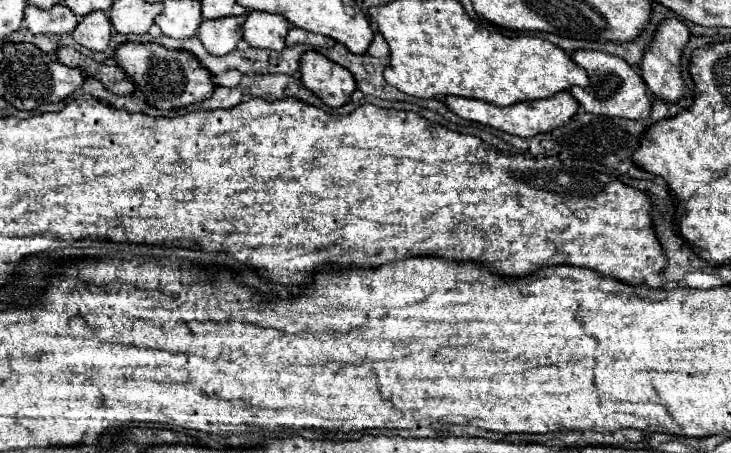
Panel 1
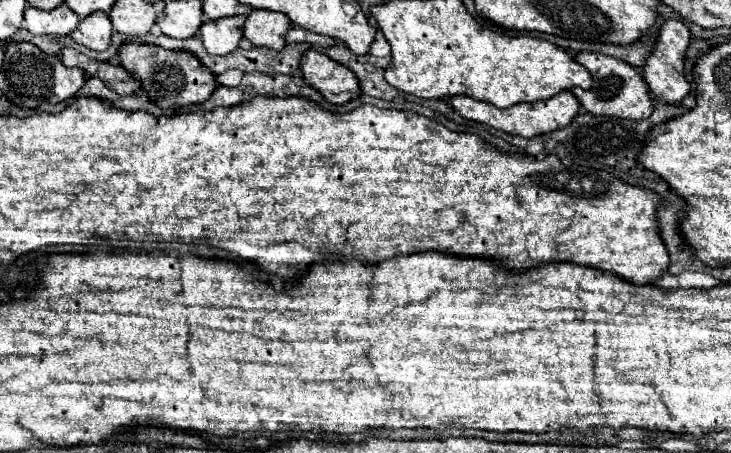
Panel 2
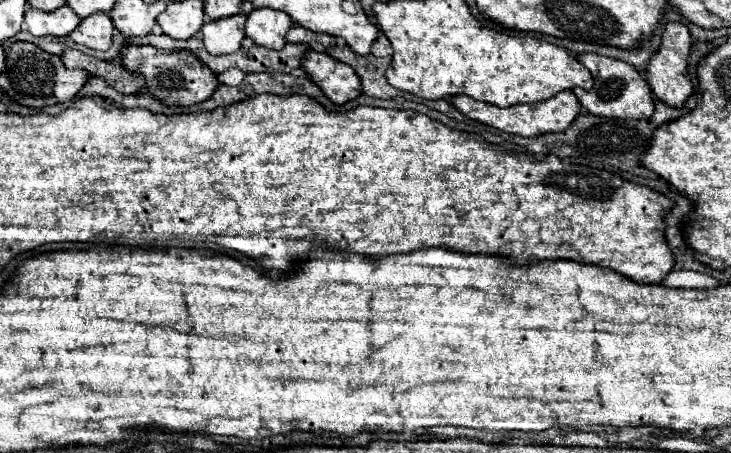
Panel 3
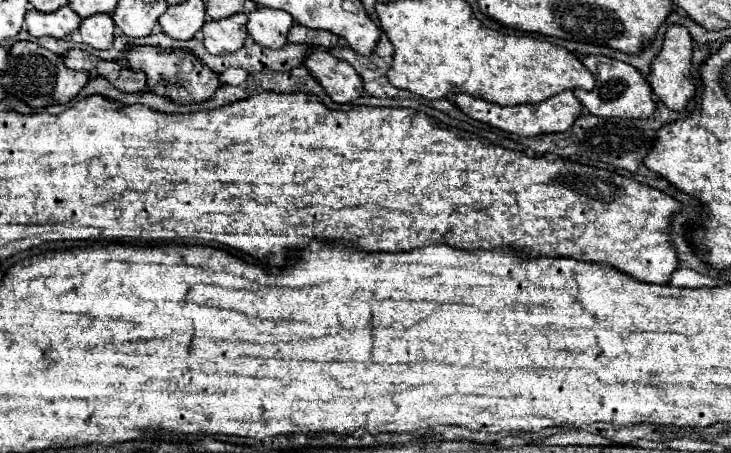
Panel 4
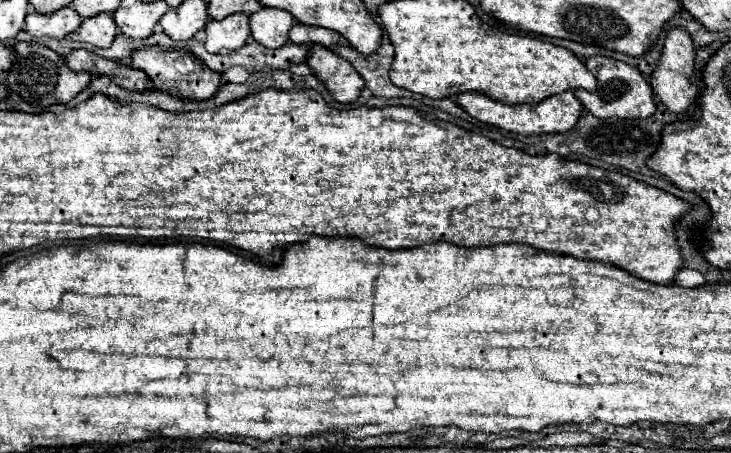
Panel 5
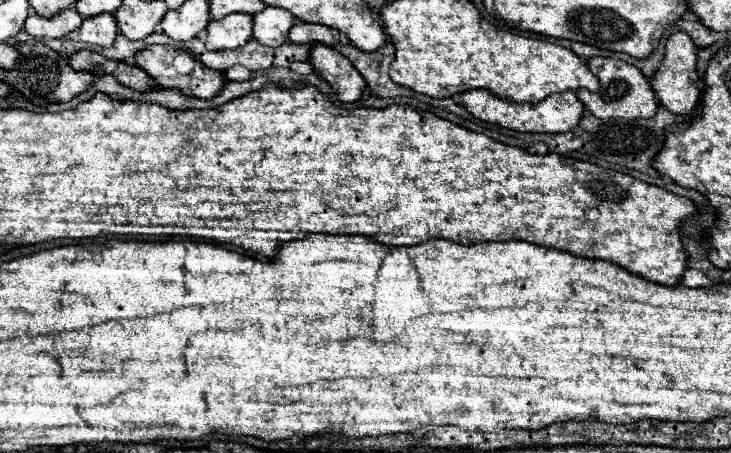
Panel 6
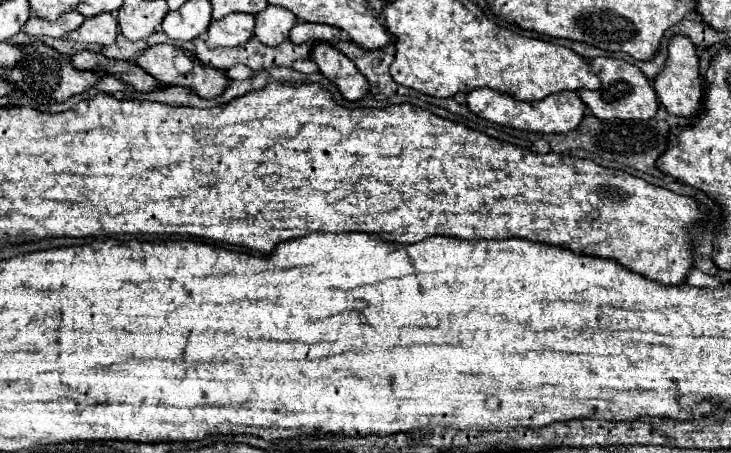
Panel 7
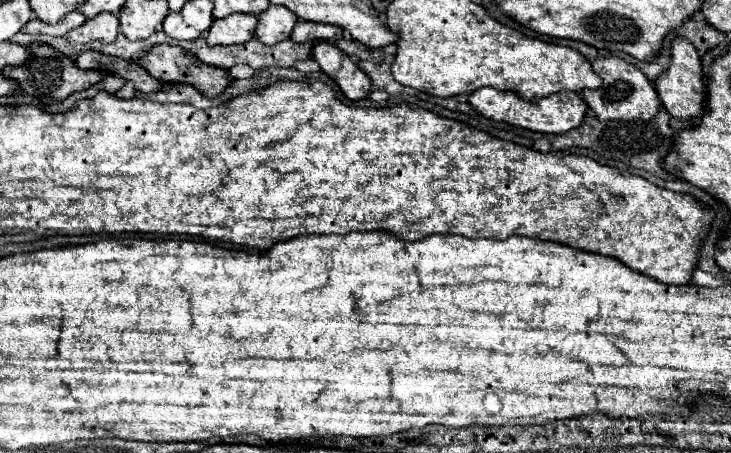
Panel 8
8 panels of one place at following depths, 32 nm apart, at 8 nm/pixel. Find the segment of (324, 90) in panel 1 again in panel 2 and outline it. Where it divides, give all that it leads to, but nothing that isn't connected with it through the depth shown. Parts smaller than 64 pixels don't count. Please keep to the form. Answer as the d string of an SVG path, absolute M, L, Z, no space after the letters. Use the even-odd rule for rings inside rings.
M308 50L300 60L300 70L306 84L334 106L350 102L360 92L360 88L356 88L356 76L322 52Z

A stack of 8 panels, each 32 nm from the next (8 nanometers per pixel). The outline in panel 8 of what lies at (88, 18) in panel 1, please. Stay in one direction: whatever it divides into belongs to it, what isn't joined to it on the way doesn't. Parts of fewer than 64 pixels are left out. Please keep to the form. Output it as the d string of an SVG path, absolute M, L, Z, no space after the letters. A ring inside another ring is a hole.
M98 14L90 20L86 20L80 28L72 30L66 34L68 40L72 42L92 42L92 40L100 40L100 42L114 42L118 36L118 18L114 14Z

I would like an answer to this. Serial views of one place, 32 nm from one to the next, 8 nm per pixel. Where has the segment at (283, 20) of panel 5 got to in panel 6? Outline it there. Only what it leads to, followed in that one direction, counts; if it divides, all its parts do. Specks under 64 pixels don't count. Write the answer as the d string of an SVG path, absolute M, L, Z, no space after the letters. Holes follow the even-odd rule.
M264 8L252 16L252 36L270 48L278 48L288 40L288 32L294 26L294 16L282 8Z

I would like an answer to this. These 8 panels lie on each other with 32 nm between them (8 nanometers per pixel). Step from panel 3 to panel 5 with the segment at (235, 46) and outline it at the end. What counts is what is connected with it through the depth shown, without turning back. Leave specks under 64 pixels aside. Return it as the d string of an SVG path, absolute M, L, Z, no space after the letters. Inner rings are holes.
M232 14L224 20L210 20L204 26L206 40L204 46L210 54L226 54L242 48L246 44L248 32L248 16Z

